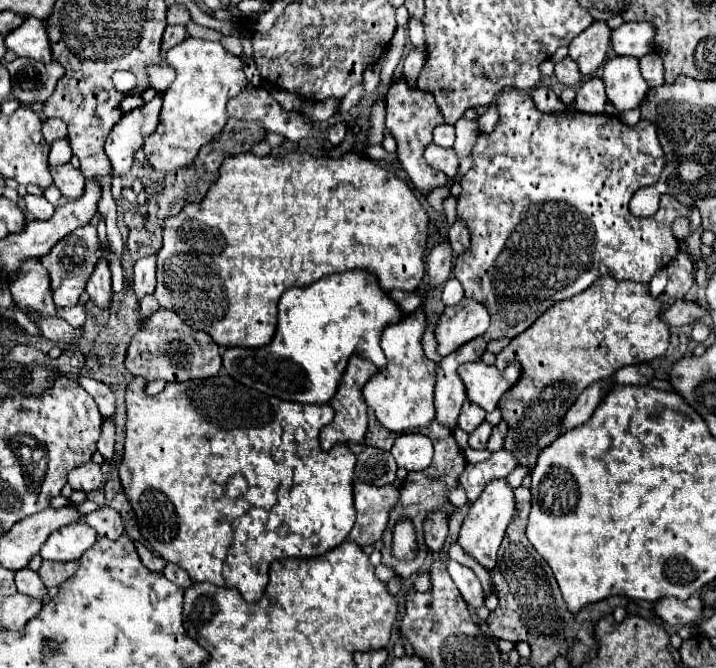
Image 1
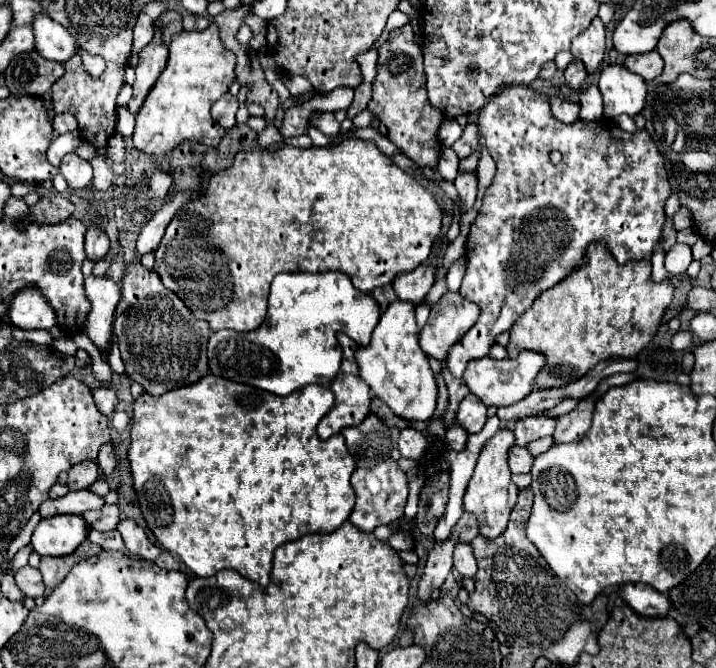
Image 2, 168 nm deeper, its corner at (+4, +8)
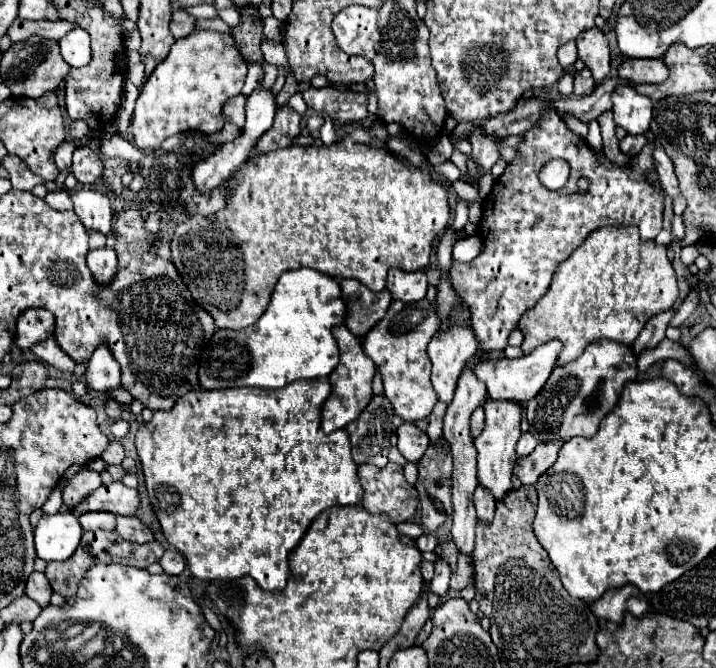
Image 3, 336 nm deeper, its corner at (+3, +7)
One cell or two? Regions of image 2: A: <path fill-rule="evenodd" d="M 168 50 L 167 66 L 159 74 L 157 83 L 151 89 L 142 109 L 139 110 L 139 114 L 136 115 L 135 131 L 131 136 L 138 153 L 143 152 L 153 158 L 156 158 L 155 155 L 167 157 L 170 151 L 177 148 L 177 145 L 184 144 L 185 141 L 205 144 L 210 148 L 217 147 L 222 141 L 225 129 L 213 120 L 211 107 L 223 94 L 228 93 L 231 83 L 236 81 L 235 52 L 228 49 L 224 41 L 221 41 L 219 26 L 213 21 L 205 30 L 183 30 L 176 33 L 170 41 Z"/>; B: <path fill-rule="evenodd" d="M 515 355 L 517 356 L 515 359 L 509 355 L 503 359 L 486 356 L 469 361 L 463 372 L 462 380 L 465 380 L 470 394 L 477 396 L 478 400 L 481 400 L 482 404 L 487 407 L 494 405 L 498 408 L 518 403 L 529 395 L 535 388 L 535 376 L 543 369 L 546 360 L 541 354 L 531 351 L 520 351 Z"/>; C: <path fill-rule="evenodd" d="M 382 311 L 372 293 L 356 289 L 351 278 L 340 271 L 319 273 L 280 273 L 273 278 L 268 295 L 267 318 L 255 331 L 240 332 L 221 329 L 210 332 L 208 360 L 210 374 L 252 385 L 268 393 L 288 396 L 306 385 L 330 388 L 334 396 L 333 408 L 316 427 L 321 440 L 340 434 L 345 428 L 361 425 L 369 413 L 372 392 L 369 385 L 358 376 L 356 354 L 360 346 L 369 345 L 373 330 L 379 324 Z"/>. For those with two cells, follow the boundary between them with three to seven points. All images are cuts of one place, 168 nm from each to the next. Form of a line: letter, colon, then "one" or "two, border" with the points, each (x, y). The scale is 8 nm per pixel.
A: one
B: one
C: two, border (359, 346), (344, 332), (340, 332), (337, 335), (342, 358), (340, 367), (329, 386)

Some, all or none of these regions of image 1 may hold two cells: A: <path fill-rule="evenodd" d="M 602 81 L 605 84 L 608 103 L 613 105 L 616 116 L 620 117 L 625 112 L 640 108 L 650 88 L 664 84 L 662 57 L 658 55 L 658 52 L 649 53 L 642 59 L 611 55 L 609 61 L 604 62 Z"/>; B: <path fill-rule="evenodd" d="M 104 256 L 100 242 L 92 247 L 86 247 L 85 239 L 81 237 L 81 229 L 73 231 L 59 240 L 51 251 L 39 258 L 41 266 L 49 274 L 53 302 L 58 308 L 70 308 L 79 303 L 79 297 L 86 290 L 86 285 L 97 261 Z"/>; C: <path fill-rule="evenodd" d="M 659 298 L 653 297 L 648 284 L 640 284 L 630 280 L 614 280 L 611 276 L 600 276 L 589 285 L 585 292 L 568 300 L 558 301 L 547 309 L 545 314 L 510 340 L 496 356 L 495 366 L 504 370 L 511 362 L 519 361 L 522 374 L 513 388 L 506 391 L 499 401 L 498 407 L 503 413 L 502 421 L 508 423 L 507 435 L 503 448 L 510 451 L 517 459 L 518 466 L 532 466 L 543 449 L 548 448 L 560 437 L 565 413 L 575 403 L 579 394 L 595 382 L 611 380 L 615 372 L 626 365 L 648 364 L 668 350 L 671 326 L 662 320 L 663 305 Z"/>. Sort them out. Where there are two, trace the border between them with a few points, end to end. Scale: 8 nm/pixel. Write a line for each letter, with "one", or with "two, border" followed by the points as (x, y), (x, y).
A: two, border (638, 59), (638, 67), (642, 78), (650, 87)
B: one
C: one

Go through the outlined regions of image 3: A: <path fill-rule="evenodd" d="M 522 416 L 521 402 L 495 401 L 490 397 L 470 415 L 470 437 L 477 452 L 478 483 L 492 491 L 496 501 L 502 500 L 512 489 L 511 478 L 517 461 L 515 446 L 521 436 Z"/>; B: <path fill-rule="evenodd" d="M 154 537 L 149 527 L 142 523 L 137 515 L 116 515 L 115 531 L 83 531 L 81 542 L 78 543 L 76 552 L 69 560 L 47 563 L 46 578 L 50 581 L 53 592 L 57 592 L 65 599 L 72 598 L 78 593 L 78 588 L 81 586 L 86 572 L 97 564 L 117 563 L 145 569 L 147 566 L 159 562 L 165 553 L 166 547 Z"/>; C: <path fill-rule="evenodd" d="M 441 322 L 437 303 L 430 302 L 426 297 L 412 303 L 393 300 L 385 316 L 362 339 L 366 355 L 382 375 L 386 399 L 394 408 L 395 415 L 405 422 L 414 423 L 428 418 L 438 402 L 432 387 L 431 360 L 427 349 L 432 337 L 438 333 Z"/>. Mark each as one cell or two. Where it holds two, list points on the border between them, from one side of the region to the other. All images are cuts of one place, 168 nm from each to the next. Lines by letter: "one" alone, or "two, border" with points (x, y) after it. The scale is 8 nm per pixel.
A: two, border (483, 406), (484, 426), (481, 432), (473, 439)
B: two, border (114, 531), (126, 540), (135, 543), (145, 543), (154, 539)
C: one

